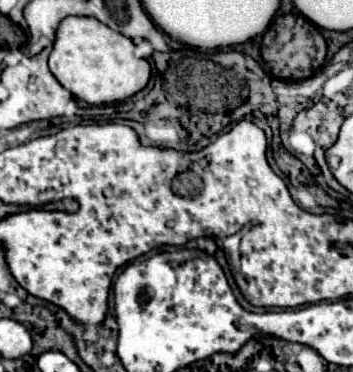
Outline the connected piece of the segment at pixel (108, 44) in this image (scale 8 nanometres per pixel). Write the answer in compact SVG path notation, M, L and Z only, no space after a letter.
M66 17L58 25L50 71L76 99L92 105L124 101L142 91L150 79L150 63L134 55L134 43L94 17Z

